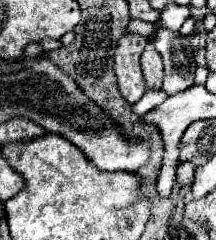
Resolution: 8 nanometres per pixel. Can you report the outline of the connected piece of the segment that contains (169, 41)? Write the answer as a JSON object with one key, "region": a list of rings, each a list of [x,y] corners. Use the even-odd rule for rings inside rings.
{"region":[[[162,25],[154,31],[150,41],[154,43],[154,47],[160,53],[162,63],[164,63],[162,89],[166,91],[166,95],[174,95],[174,93],[180,93],[180,91],[192,87],[196,63],[194,63],[194,53],[192,53],[190,41],[186,37],[182,37],[180,33],[174,33]]]}

